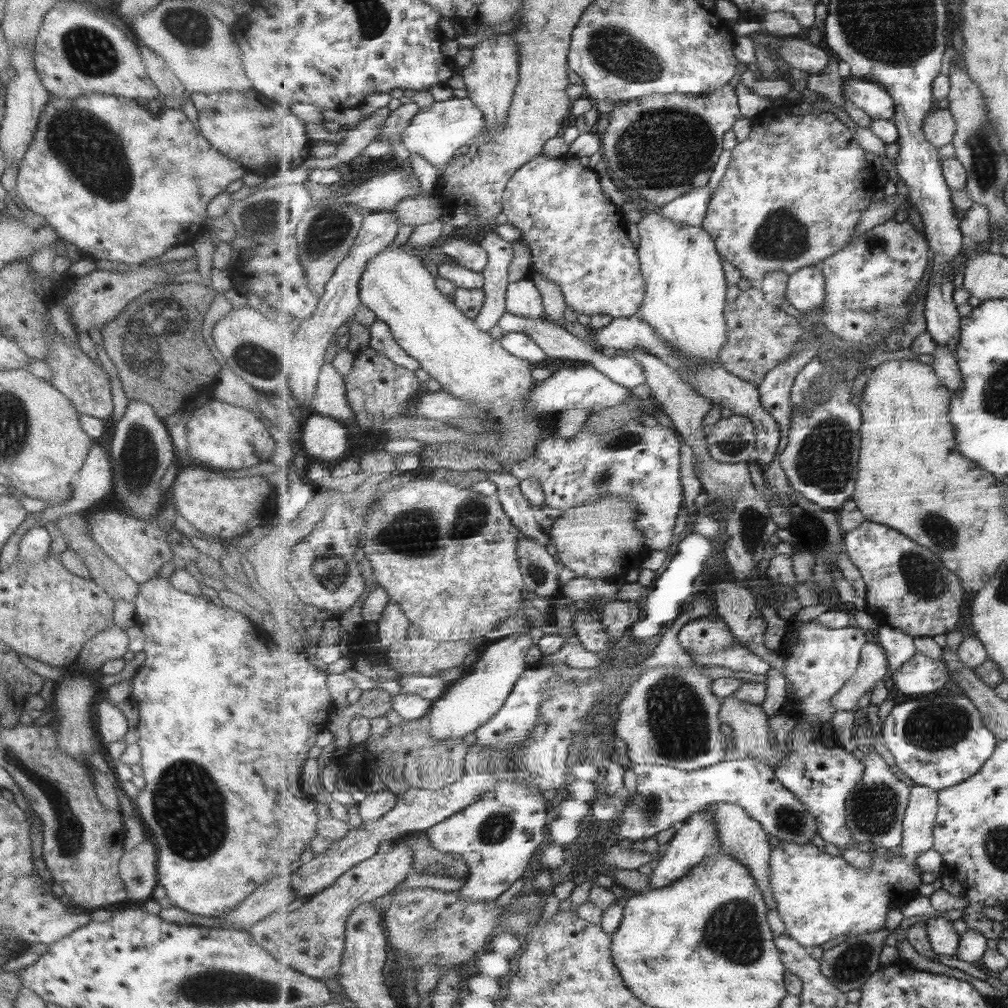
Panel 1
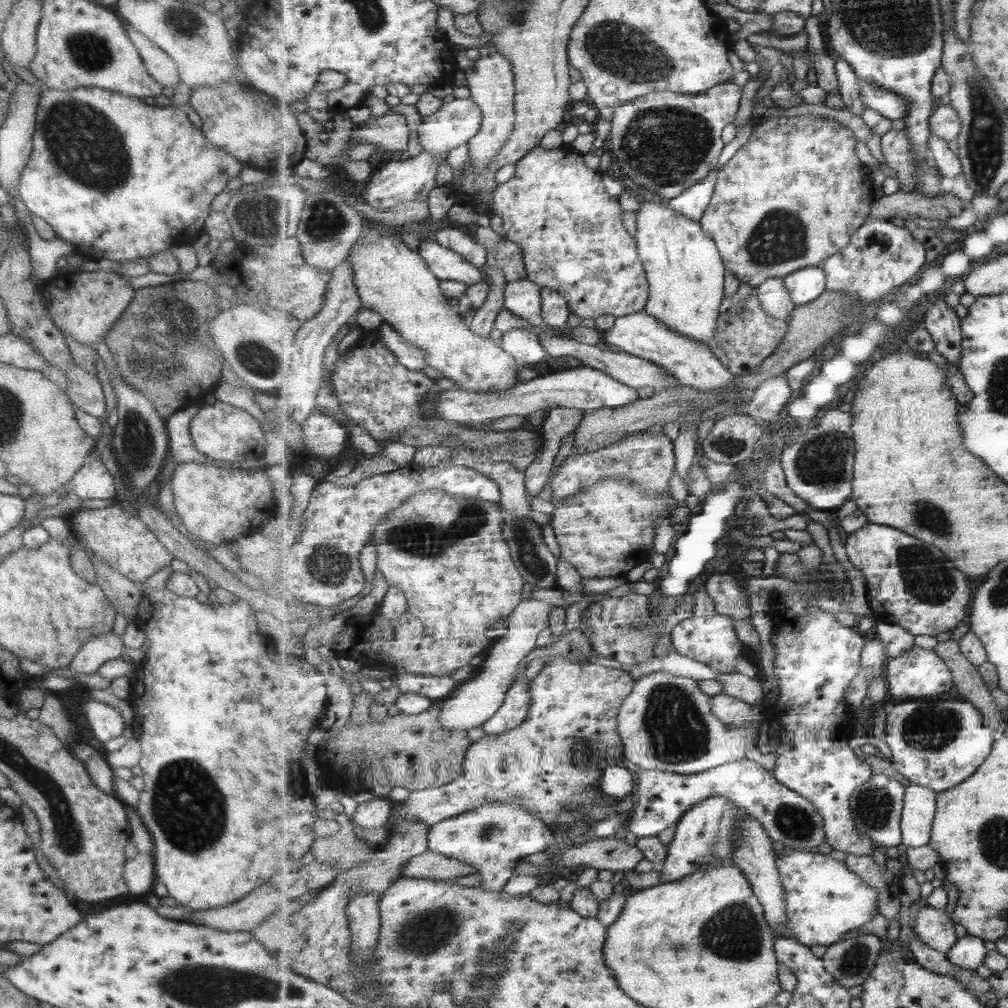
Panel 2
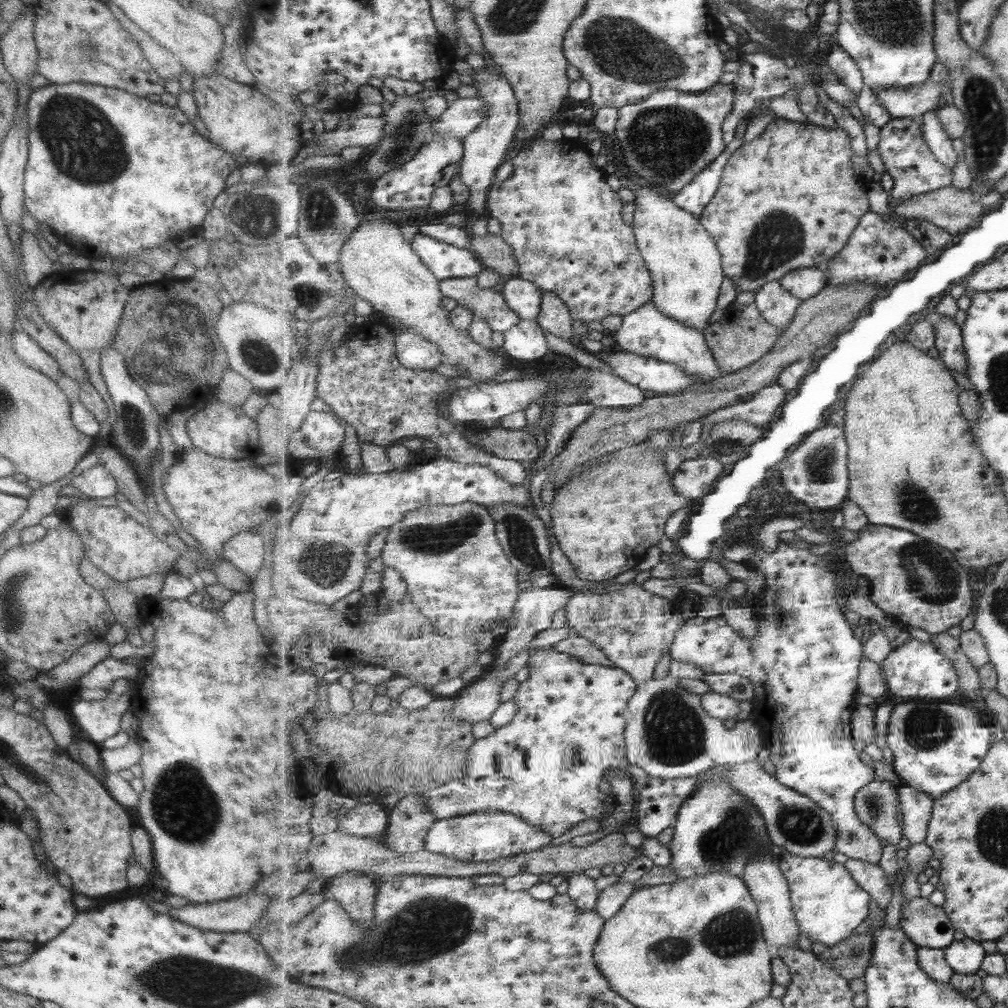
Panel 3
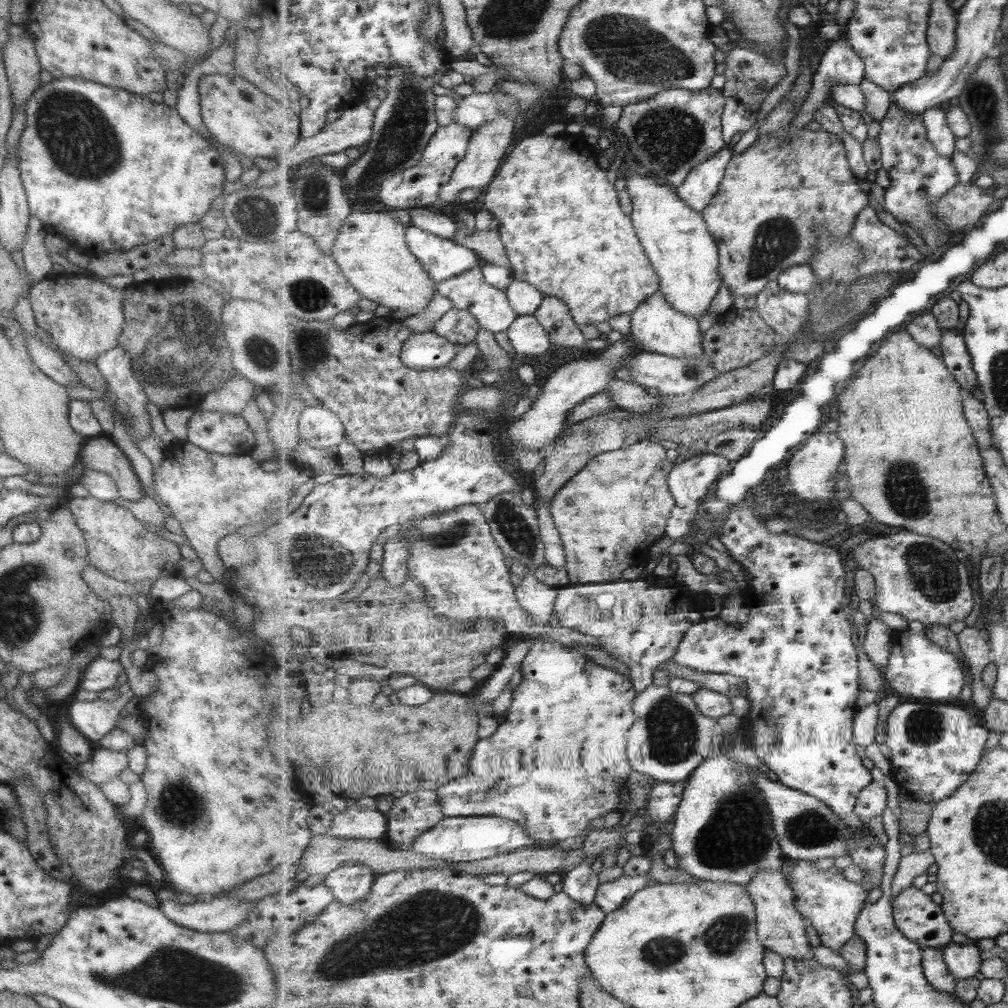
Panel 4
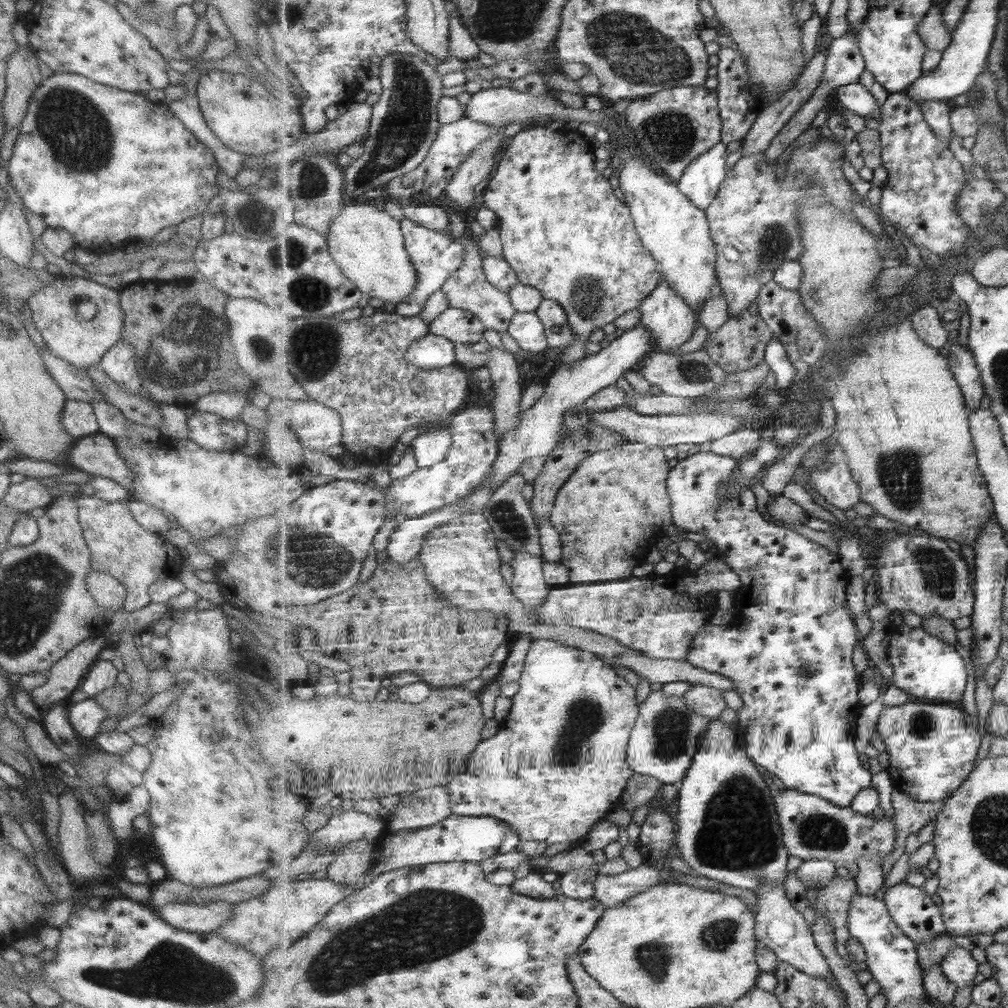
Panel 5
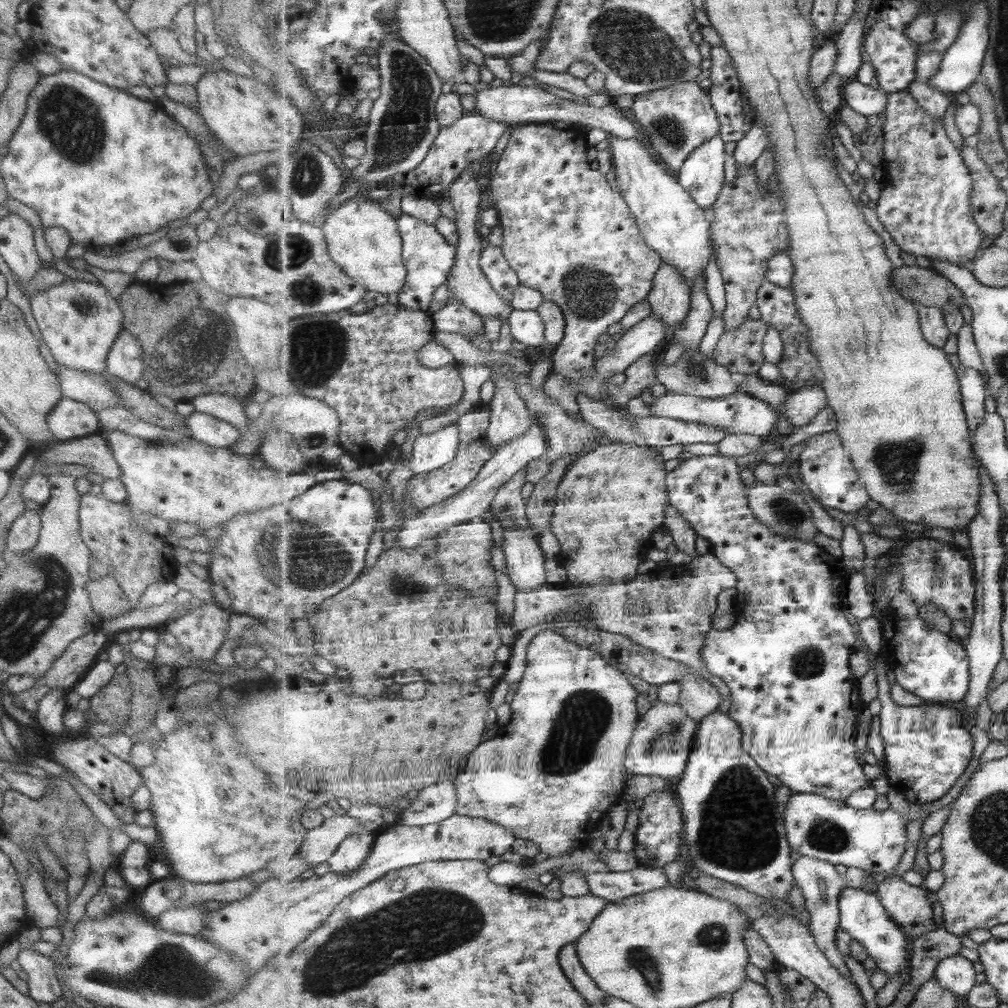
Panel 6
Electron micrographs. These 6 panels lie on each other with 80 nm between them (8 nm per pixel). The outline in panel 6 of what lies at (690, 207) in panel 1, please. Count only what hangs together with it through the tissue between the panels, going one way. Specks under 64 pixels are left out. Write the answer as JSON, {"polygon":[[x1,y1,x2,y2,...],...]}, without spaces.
{"polygon":[[719,134,698,146,683,162,676,177,706,212,723,192,725,182,725,139]]}

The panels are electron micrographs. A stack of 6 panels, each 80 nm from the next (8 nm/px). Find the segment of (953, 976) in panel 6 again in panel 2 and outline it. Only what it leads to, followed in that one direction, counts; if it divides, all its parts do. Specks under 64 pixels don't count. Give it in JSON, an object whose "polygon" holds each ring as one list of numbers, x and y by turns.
{"polygon":[[967,934,958,940,946,956,957,968,975,970,984,965,987,954,985,940]]}

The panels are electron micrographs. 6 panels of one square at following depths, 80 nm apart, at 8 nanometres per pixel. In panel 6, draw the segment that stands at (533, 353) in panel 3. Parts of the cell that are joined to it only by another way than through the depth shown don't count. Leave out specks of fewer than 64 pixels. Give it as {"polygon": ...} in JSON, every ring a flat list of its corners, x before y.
{"polygon":[[513,308,508,318,511,334,525,345,546,346,546,324,537,310]]}

